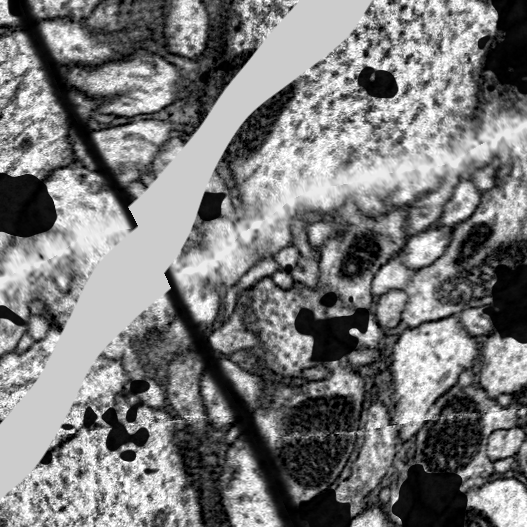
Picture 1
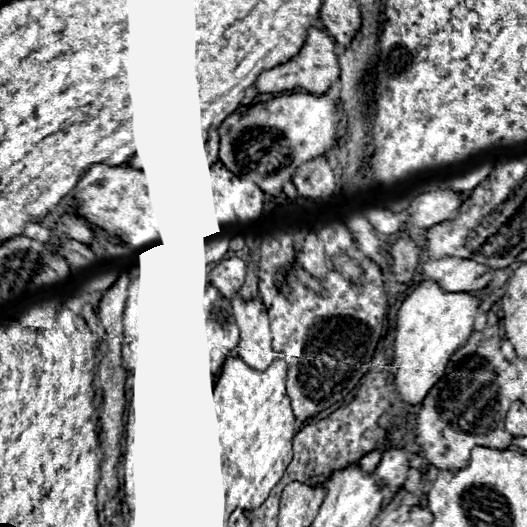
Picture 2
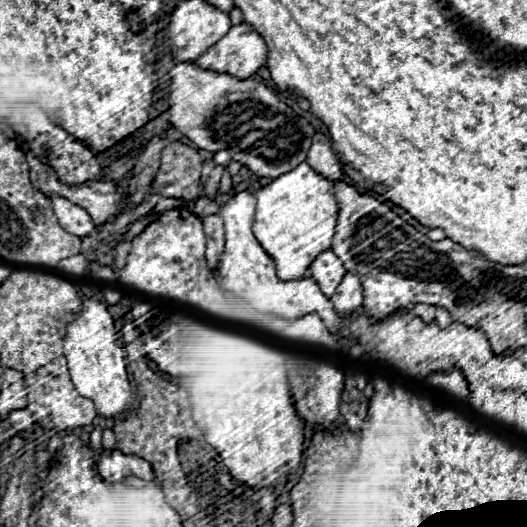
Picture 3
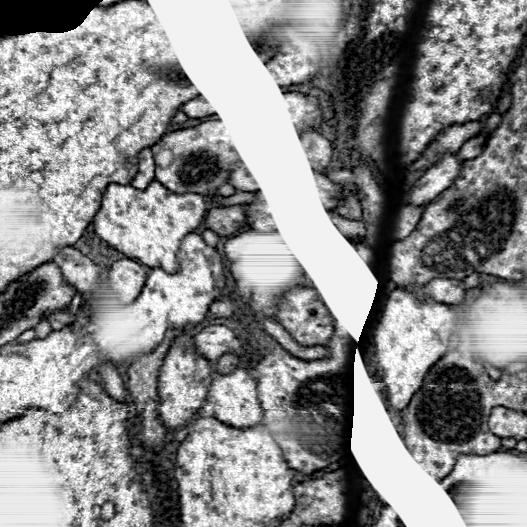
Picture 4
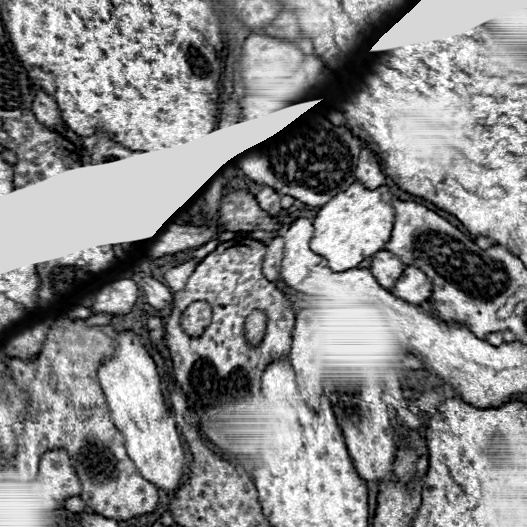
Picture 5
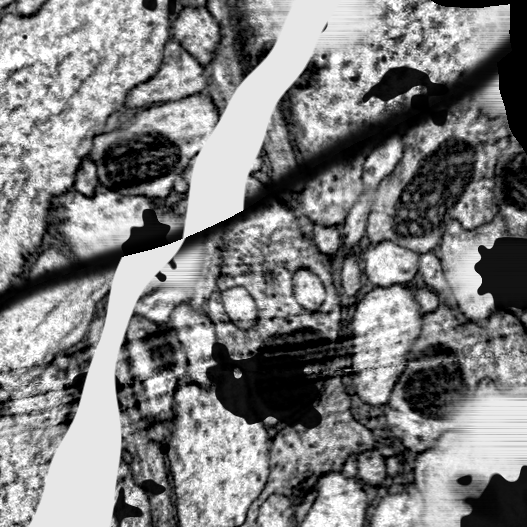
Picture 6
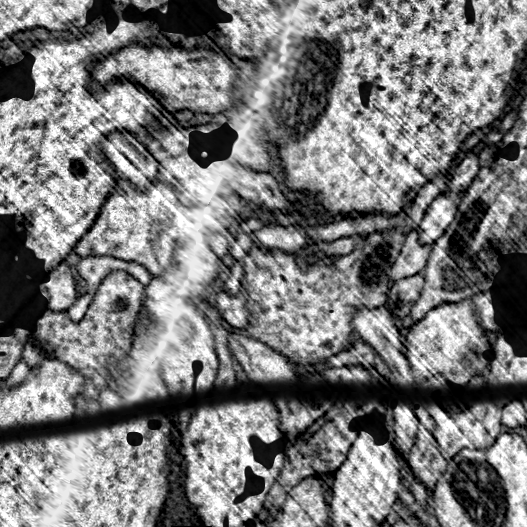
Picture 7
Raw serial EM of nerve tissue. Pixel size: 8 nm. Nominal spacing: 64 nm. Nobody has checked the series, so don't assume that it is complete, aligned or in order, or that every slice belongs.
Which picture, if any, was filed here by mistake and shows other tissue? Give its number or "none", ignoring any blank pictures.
none

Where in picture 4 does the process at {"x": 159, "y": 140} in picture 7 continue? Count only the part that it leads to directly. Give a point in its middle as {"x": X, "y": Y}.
{"x": 203, "y": 155}

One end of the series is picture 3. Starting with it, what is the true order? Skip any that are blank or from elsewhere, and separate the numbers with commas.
3, 5, 6, 2, 4, 1, 7

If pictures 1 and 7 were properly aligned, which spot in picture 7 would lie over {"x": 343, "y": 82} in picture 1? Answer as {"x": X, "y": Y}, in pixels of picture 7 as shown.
{"x": 390, "y": 45}

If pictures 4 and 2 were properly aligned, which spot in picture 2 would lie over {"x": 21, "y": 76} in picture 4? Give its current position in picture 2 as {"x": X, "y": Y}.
{"x": 28, "y": 45}

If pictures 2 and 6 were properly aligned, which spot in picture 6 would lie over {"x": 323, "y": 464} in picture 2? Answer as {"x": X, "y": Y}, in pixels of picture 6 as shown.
{"x": 304, "y": 469}

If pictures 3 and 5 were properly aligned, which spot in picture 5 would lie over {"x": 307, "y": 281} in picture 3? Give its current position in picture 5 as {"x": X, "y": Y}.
{"x": 360, "y": 275}

